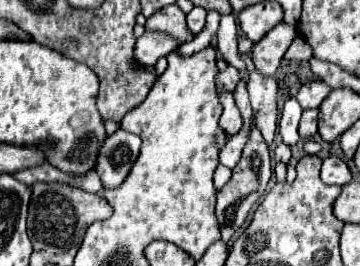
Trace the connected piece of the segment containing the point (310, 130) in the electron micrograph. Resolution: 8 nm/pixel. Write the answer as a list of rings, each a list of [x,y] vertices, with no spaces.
[[[306,109],[300,121],[300,137],[314,137],[318,133],[318,109]]]

